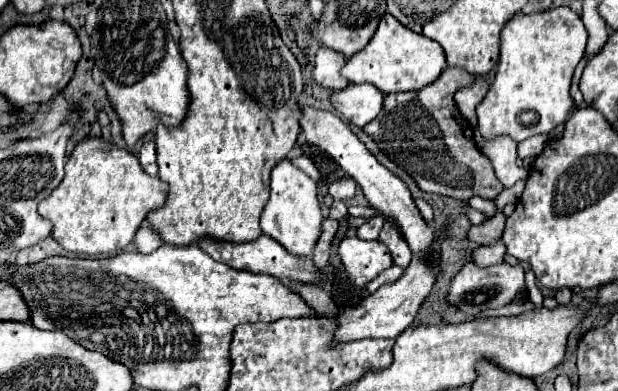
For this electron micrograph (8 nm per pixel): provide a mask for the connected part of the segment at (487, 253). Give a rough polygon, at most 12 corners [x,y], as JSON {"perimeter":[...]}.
{"perimeter":[[503,238],[471,250],[473,264],[503,262]]}

